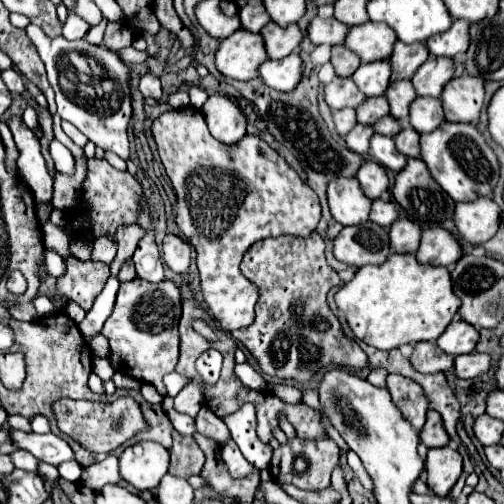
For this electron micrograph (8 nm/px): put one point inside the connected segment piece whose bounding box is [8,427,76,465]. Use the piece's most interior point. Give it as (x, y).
(50, 448)

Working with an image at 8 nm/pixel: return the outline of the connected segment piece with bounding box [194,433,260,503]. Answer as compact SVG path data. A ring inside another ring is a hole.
M198 433L194 435L194 439L206 455L206 465L202 467L202 473L200 473L206 487L216 491L220 499L228 499L234 503L252 503L254 491L260 485L260 481L258 481L260 477L256 477L253 473L240 481L232 479L224 467L224 461L220 459L220 445L216 445L214 441L210 441L208 437L202 437Z

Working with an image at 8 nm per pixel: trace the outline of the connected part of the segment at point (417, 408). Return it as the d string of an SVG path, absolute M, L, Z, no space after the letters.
M388 375L388 391L392 397L392 403L400 409L402 417L420 431L426 421L428 411L428 399L420 385L416 385L412 379L406 379L402 375Z

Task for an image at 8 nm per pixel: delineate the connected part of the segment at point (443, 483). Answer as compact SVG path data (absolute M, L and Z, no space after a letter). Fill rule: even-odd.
M450 447L428 449L426 457L428 487L438 495L446 497L462 473L462 457Z

